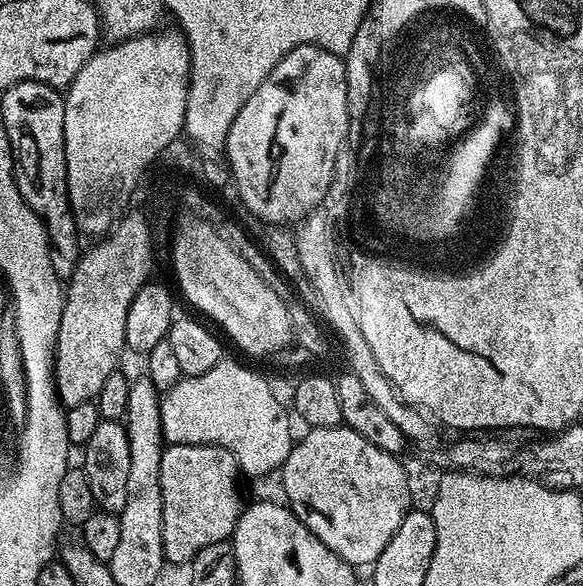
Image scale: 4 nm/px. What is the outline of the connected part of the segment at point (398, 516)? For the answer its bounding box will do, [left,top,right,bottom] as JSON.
[281,425,412,564]

